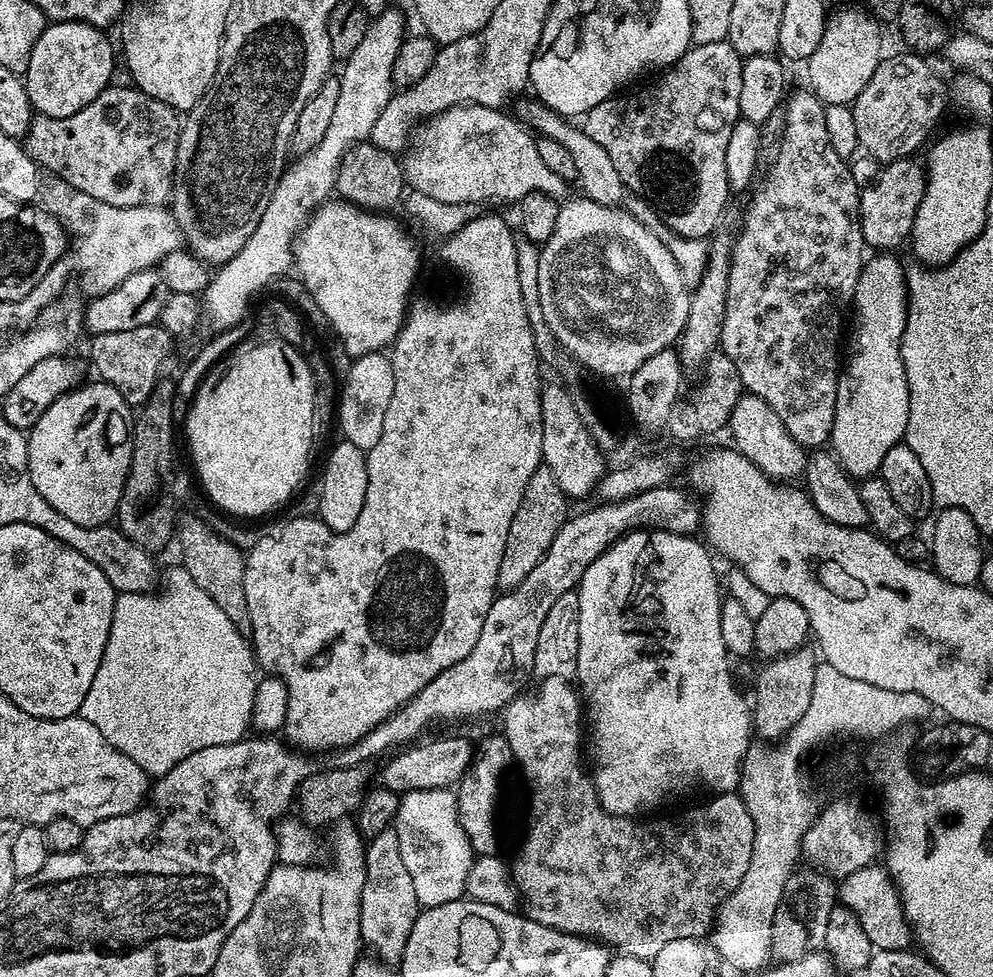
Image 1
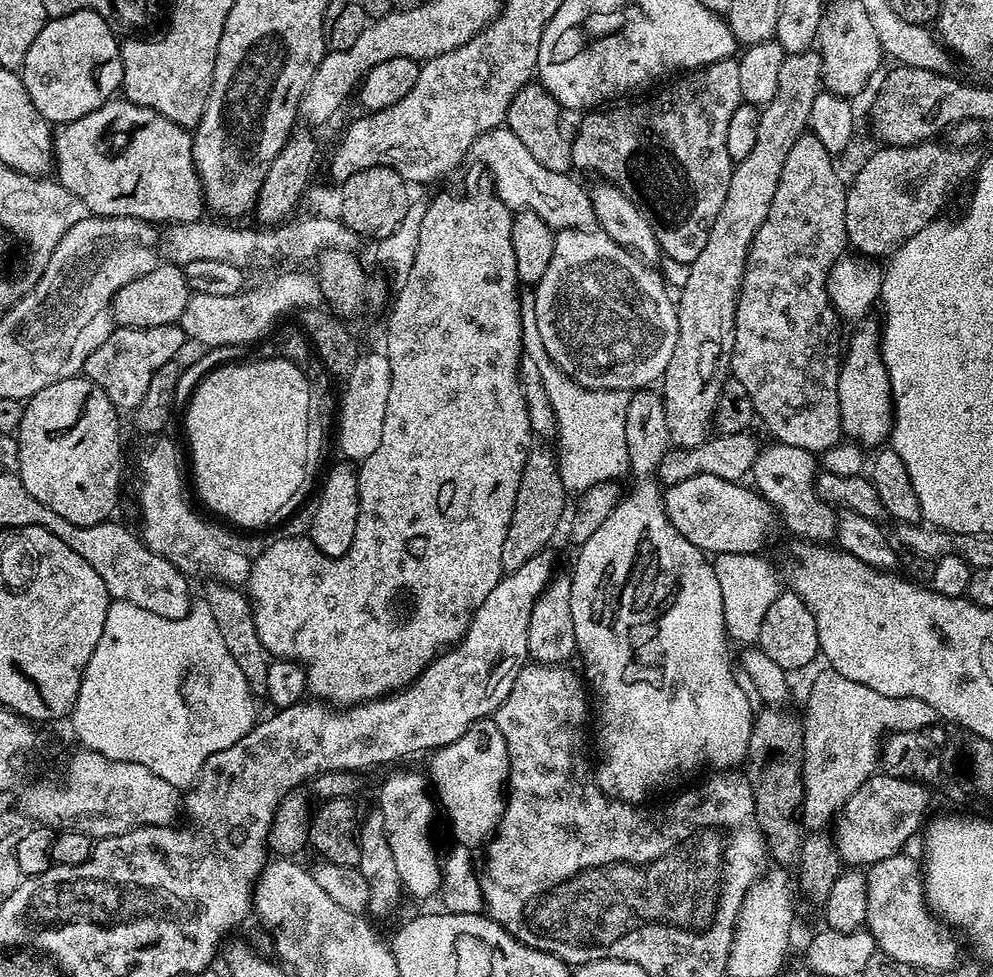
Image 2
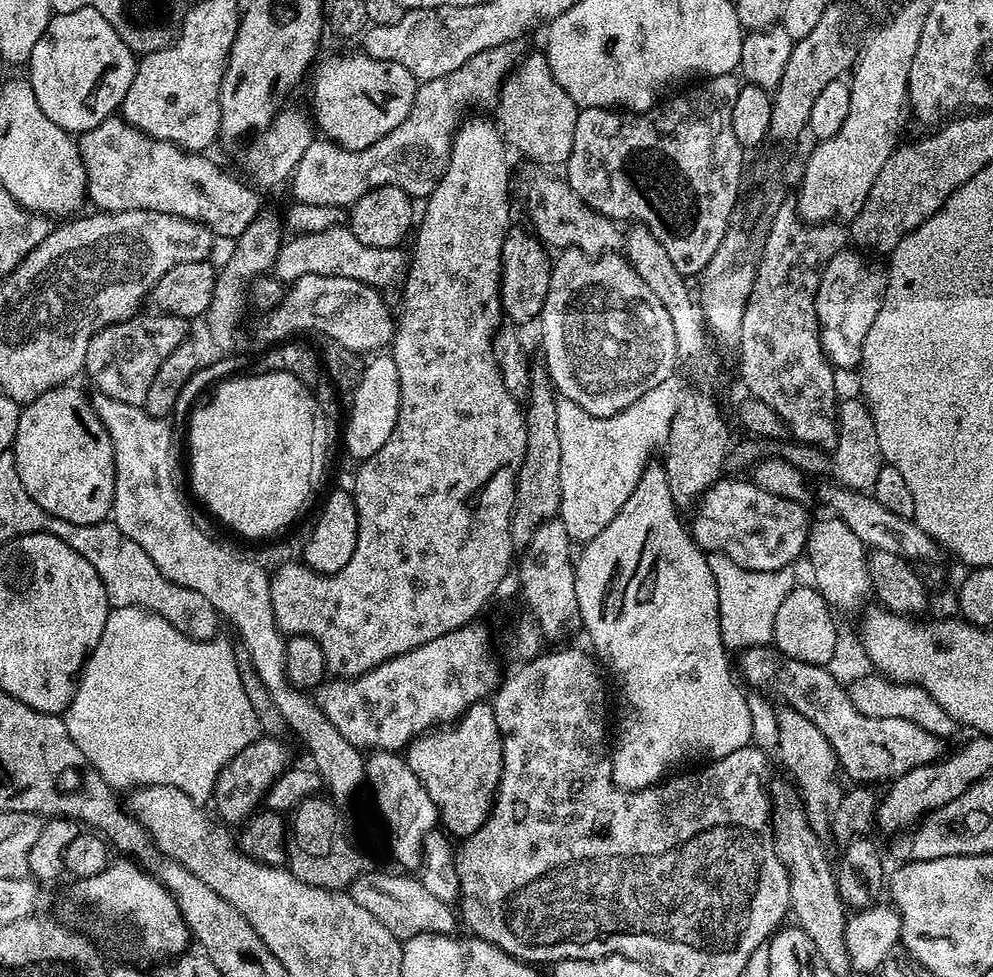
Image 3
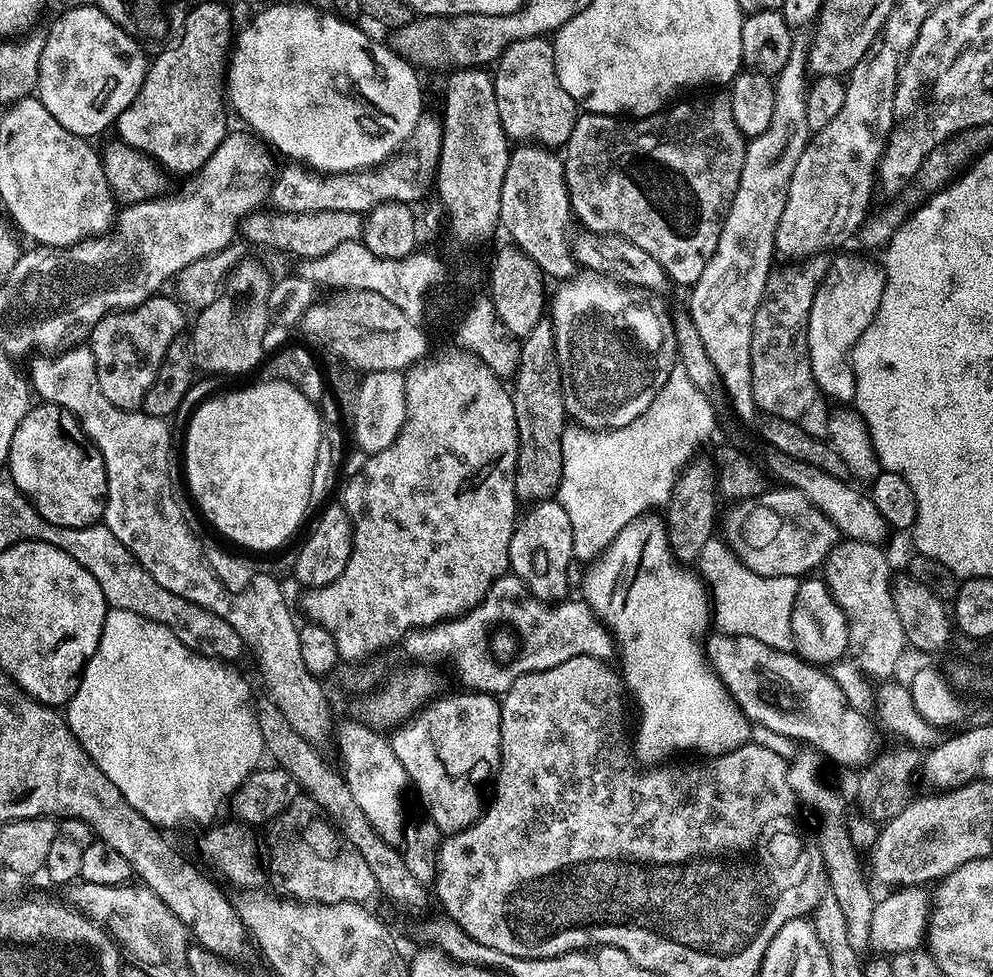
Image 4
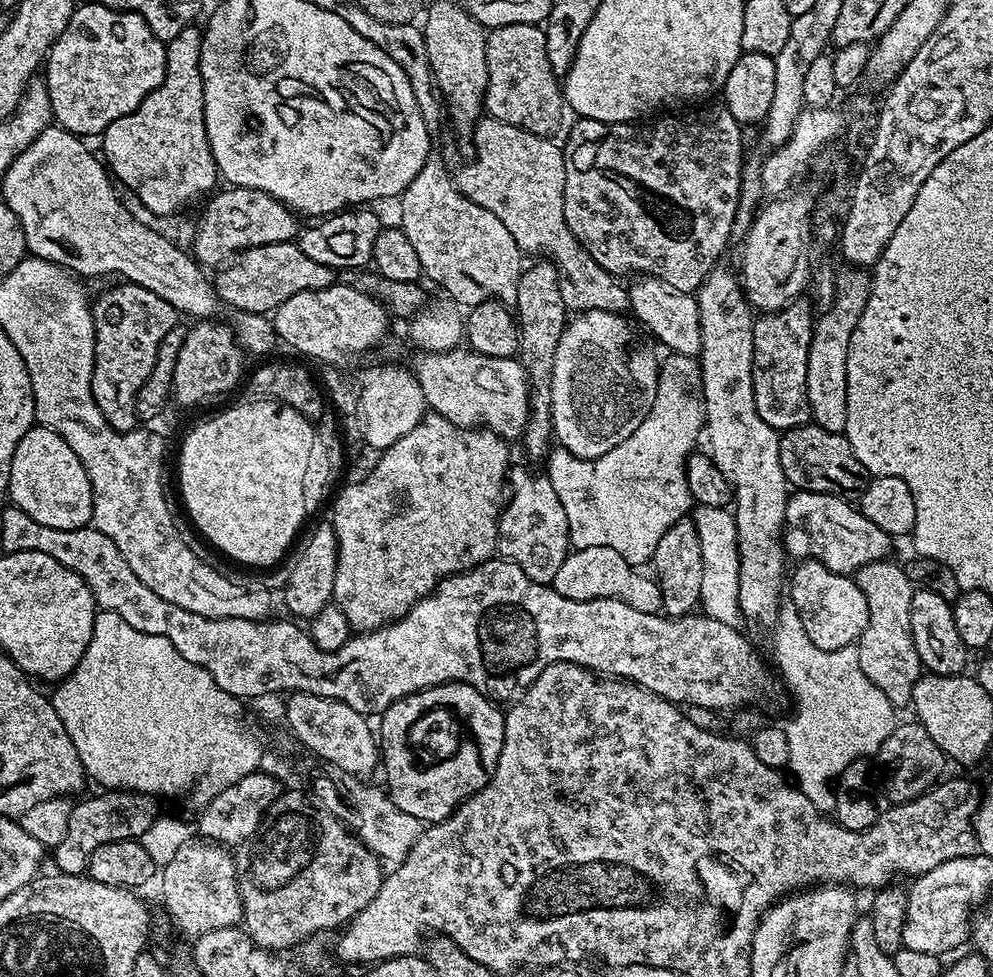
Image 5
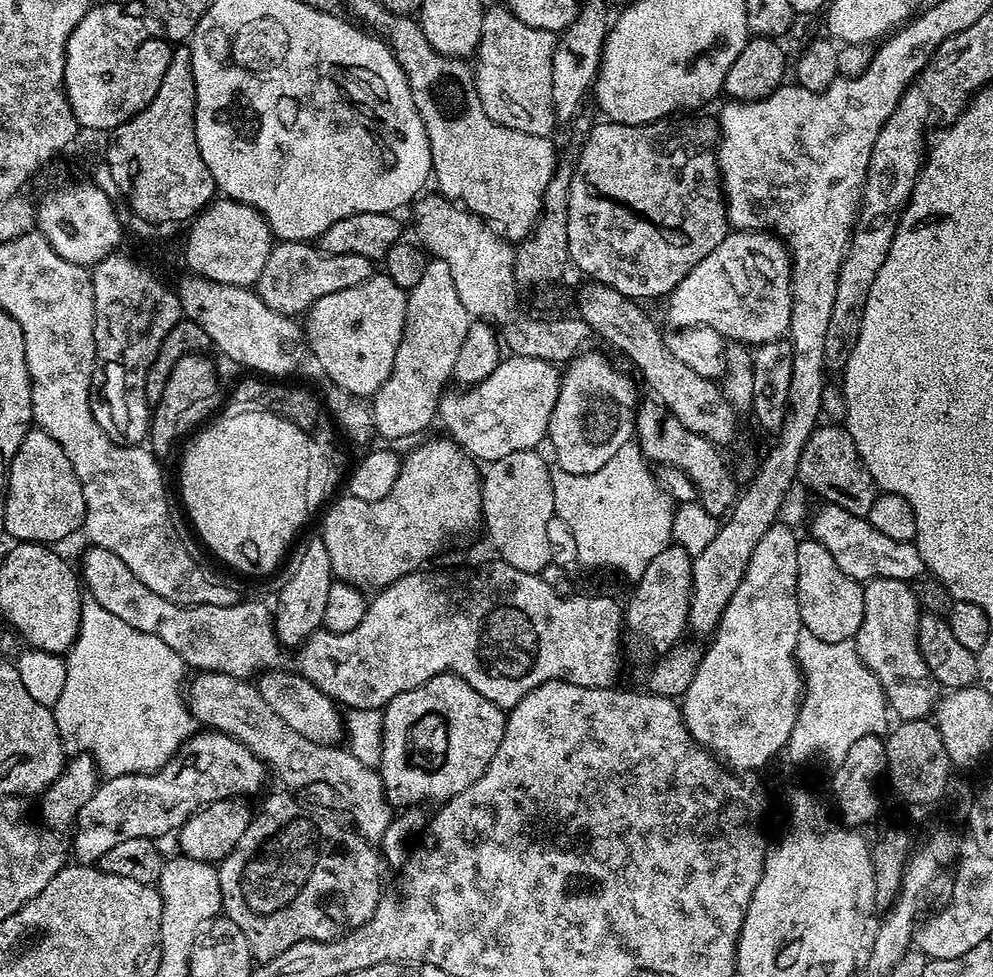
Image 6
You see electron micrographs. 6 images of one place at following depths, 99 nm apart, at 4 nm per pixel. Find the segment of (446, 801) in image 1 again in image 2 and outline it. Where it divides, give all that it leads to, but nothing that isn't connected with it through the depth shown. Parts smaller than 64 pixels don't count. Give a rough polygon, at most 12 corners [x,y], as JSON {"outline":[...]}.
{"outline":[[421,773],[380,784],[403,891],[440,891],[442,856],[432,841],[438,808]]}

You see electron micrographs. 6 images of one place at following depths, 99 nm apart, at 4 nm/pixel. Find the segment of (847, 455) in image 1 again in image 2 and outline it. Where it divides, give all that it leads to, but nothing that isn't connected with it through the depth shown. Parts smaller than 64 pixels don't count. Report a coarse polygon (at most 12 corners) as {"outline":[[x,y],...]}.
{"outline":[[861,323],[838,378],[842,432],[860,446],[891,437],[892,386],[881,325]]}

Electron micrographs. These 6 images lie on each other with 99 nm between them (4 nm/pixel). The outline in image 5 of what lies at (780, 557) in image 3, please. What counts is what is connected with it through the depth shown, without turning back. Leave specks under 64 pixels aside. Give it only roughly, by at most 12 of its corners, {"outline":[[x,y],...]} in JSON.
{"outline":[[788,498],[784,550],[852,576],[893,554],[855,503]]}

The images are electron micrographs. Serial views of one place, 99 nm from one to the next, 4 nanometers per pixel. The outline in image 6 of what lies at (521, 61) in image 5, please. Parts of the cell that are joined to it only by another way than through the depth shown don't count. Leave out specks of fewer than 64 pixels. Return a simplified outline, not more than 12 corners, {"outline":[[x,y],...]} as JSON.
{"outline":[[485,11],[474,83],[494,122],[553,135],[557,33]]}

